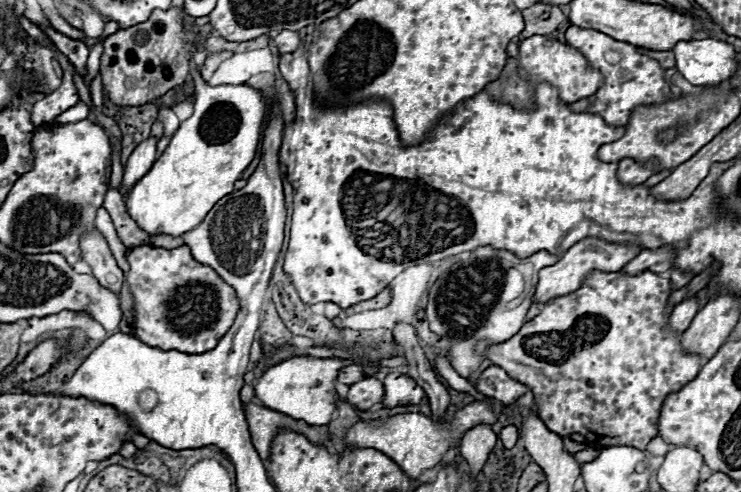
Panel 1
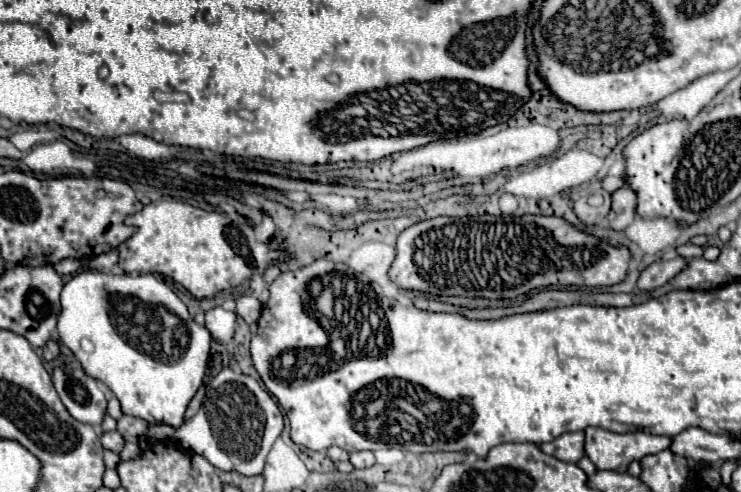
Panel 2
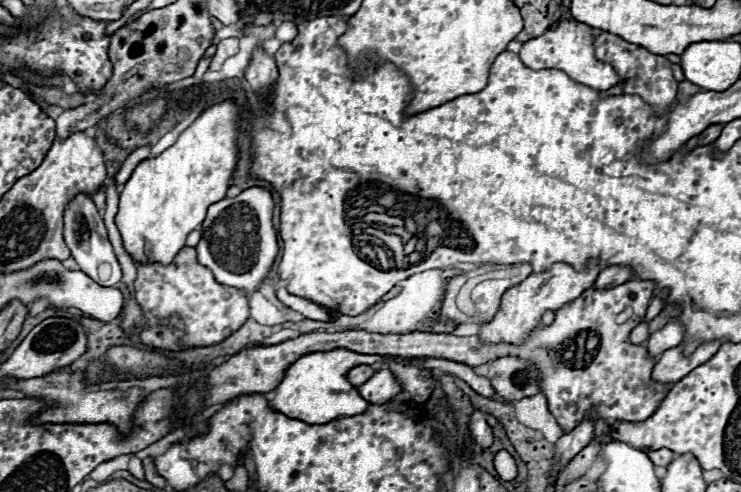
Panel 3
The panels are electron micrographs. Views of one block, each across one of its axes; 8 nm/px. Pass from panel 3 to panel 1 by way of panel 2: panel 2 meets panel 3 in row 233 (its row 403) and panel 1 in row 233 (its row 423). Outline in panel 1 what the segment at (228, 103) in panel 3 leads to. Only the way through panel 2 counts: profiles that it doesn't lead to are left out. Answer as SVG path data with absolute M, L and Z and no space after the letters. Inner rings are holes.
M198 74L194 82L194 114L180 124L168 148L126 196L130 218L150 236L182 236L196 228L220 198L234 192L234 182L256 154L260 130L268 114L268 102L260 90L244 84L208 86Z

